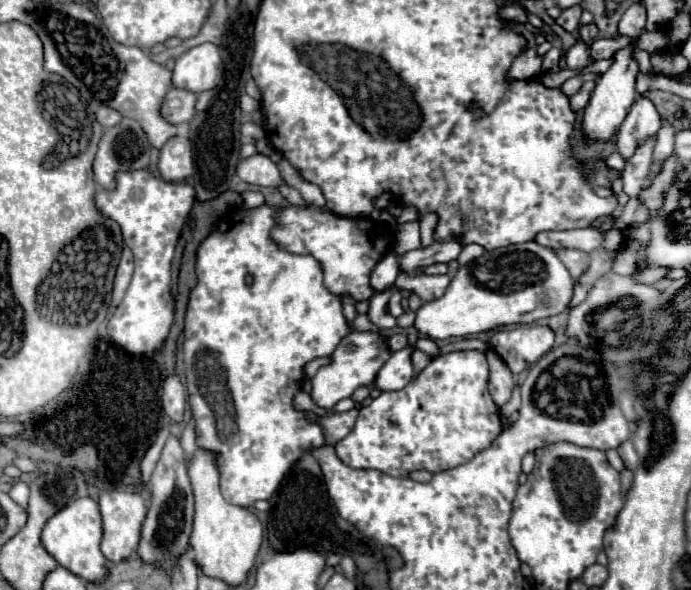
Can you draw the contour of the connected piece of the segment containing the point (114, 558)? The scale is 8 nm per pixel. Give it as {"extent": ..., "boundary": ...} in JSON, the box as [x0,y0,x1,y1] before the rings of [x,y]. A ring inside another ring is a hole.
{"extent":[100,490,148,562],"boundary":[[[106,490],[100,500],[100,512],[104,522],[104,538],[102,538],[102,554],[110,562],[122,562],[132,556],[132,552],[138,548],[140,542],[140,528],[144,522],[144,516],[148,512],[148,506],[138,492],[126,492],[126,490]]]}

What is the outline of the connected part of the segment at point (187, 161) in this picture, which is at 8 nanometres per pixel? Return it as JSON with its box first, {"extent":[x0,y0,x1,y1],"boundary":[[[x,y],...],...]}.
{"extent":[160,136,194,182],"boundary":[[[172,136],[160,150],[160,176],[166,182],[180,182],[192,176],[194,160],[192,160],[192,144],[188,136]]]}

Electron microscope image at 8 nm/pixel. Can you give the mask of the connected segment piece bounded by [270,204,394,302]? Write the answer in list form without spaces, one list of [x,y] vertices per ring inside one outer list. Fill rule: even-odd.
[[[282,206],[274,212],[276,226],[272,228],[272,240],[292,254],[310,254],[322,264],[324,286],[338,298],[350,296],[354,302],[370,300],[374,296],[374,288],[370,286],[372,268],[380,262],[380,258],[392,248],[394,234],[386,224],[378,224],[368,216],[348,218],[336,216],[330,210],[322,210],[318,206]]]

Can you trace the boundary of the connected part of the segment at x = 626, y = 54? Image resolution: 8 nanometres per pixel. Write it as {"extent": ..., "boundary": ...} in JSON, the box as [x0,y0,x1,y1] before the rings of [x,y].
{"extent":[582,48,638,142],"boundary":[[[622,48],[616,56],[614,56],[614,64],[610,66],[610,70],[606,74],[600,76],[600,80],[596,80],[594,90],[590,92],[590,100],[584,108],[582,114],[582,132],[586,136],[588,142],[610,142],[616,134],[616,128],[620,128],[620,124],[624,122],[624,118],[628,116],[634,100],[636,100],[636,74],[638,74],[638,64],[632,56],[632,48]]]}

